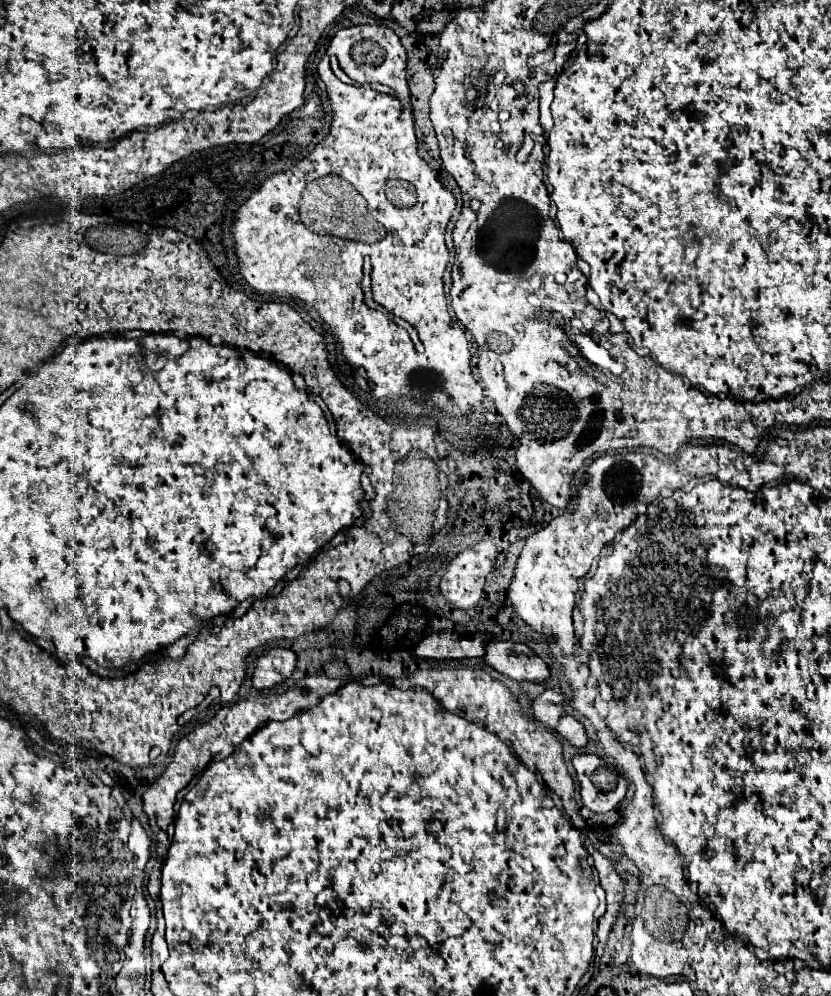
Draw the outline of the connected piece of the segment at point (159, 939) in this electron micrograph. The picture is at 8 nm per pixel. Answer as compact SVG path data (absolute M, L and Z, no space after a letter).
M163 925L155 931L155 935L153 935L153 941L151 941L151 949L153 949L153 961L155 961L155 965L159 965L159 963L163 963L165 959L167 959L167 945L165 945L165 939L163 939Z

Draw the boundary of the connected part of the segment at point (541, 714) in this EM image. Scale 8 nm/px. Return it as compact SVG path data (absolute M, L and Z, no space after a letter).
M547 689L541 697L537 697L533 701L533 707L531 707L531 713L533 717L543 723L545 727L551 727L551 729L557 729L559 721L567 715L565 713L565 695L559 691L551 691Z

